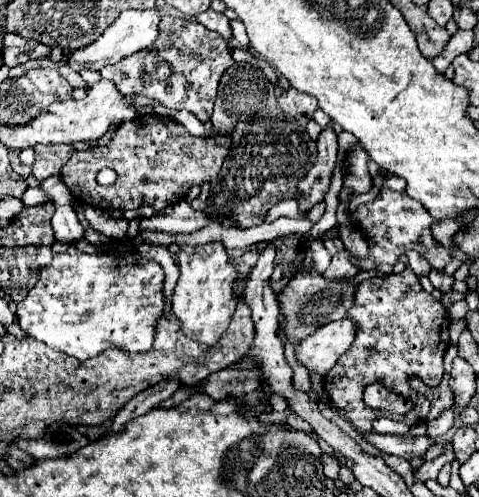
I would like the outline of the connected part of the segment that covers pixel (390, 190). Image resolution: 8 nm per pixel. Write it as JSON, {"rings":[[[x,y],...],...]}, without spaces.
{"rings":[[[388,175],[384,179],[376,201],[358,207],[356,211],[350,213],[350,217],[352,217],[352,225],[356,229],[360,229],[360,233],[364,233],[364,239],[368,241],[368,249],[370,249],[368,255],[362,259],[350,255],[350,261],[360,271],[372,271],[382,263],[394,265],[398,261],[398,257],[402,255],[402,251],[410,251],[410,249],[418,251],[424,259],[428,259],[430,267],[436,271],[442,271],[444,265],[452,259],[452,255],[432,237],[430,225],[434,223],[434,219],[422,207],[422,203],[418,203],[416,199],[410,199],[406,195],[406,181],[398,179],[396,175]]]}

